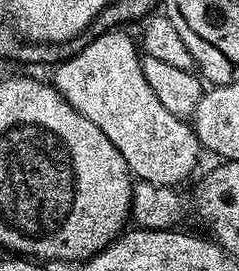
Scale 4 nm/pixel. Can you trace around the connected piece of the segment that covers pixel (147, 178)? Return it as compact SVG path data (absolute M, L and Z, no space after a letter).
M113 30L94 38L94 42L90 42L90 46L83 48L79 54L55 65L56 77L51 77L50 83L67 104L74 106L78 114L90 118L90 122L94 122L94 126L98 126L98 130L102 130L102 134L110 138L118 154L122 154L128 171L137 181L145 184L179 185L179 180L186 179L200 160L200 139L196 137L196 129L191 123L170 114L170 110L166 110L166 106L158 102L154 90L150 90L150 82L146 82L146 74L142 74L142 56L138 51L137 41L133 37L131 40L124 32L127 31Z

